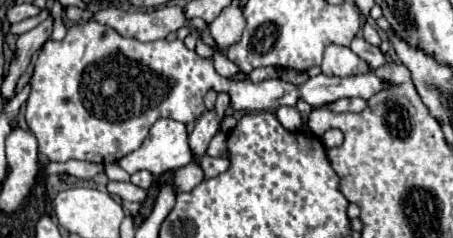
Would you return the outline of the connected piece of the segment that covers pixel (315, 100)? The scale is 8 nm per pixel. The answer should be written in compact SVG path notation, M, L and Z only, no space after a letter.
M96 20L74 24L68 28L68 34L62 42L46 40L40 48L38 60L34 64L34 72L30 78L30 96L26 100L26 122L28 128L38 138L38 152L46 156L50 162L68 162L68 160L84 160L94 164L114 164L122 156L134 152L142 146L144 138L148 136L150 126L158 118L172 118L178 122L196 122L204 112L204 94L208 90L226 92L230 96L230 108L234 110L250 110L250 112L264 112L276 110L280 106L296 106L302 98L312 108L330 106L340 98L372 98L384 88L392 84L386 80L376 78L376 74L356 74L348 78L330 78L326 74L318 74L308 78L302 86L294 86L284 80L264 80L254 84L250 78L244 80L230 80L222 78L214 70L212 58L200 58L194 50L188 50L182 40L156 40L156 42L140 42L136 38L124 38L108 26L98 24Z

